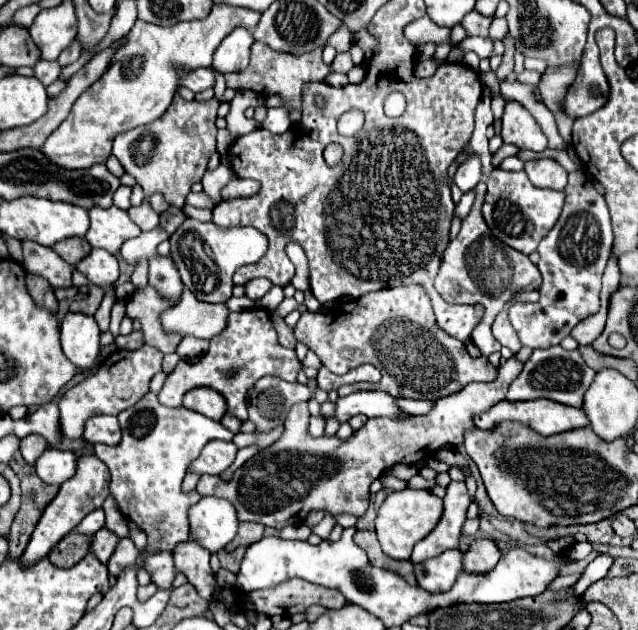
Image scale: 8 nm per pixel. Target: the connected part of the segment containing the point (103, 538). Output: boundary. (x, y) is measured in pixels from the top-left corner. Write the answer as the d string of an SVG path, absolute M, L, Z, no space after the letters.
M101 527L101 529L95 533L95 537L93 537L93 551L97 553L97 557L99 557L103 563L107 563L109 557L113 555L113 551L115 551L115 547L117 547L119 541L121 541L119 535L115 535L113 531L109 531L107 527Z

